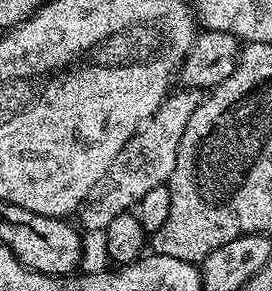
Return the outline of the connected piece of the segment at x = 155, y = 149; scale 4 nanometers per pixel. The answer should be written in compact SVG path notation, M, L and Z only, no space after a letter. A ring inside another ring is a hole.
M187 89L182 92L168 93L163 106L154 113L150 121L139 132L132 135L129 143L125 143L125 147L115 160L114 176L106 182L107 190L105 190L105 185L102 192L94 199L88 200L77 214L78 220L83 220L82 228L84 230L106 230L117 215L134 210L141 195L146 195L148 191L153 191L153 187L166 185L171 180L173 167L177 163L177 147L181 143L181 135L185 135L185 127L193 115L193 111L197 111L201 100L201 93L198 89Z

